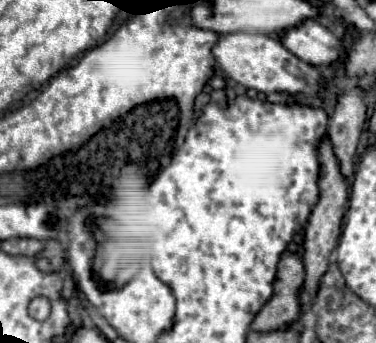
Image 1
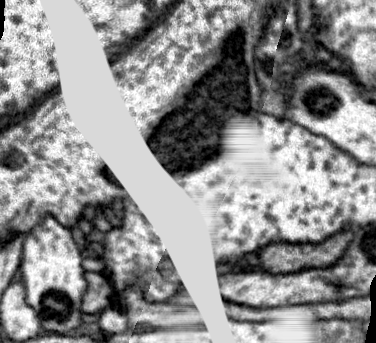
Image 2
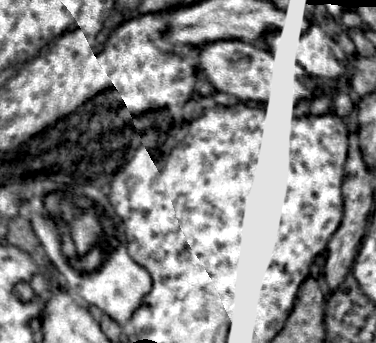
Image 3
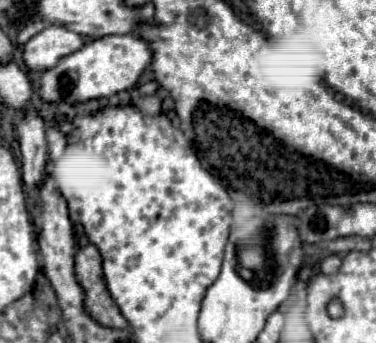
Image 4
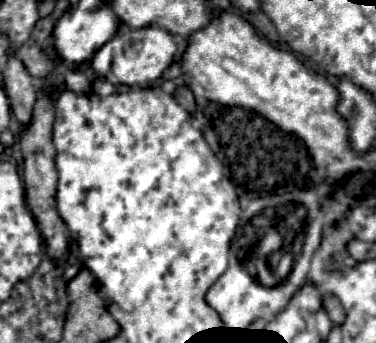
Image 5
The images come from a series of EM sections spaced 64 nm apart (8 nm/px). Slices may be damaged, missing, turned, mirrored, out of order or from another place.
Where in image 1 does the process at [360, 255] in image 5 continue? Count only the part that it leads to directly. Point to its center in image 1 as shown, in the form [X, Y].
[30, 248]

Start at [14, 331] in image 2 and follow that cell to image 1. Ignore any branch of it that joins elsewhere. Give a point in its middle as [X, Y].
[310, 42]

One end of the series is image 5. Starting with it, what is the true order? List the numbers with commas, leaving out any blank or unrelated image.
5, 3, 1, 4, 2

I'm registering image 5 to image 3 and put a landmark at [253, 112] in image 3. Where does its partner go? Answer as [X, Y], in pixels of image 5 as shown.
[120, 100]

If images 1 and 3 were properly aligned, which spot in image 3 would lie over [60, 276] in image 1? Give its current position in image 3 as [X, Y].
[38, 260]

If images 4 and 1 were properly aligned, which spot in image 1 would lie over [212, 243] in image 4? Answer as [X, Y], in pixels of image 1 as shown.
[163, 243]

